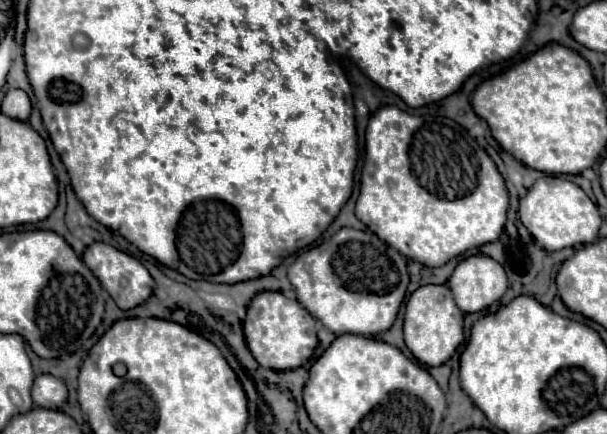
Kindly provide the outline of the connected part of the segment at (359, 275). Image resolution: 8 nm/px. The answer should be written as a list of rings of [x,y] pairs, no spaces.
[[[342,228],[338,230],[330,240],[322,242],[320,246],[314,246],[306,252],[302,252],[294,264],[288,268],[288,280],[292,282],[296,290],[298,302],[314,316],[318,318],[328,330],[332,330],[336,336],[340,334],[360,334],[360,336],[378,336],[382,332],[388,332],[400,312],[400,306],[404,302],[410,276],[408,276],[408,260],[394,248],[390,248],[386,242],[382,242],[376,234],[370,230],[354,230],[354,228]]]

